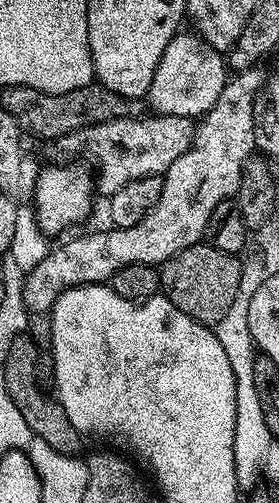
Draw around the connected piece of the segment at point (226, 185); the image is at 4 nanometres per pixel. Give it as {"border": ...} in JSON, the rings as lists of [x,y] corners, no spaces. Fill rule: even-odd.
{"border":[[[257,69],[234,74],[228,80],[214,107],[196,124],[193,144],[183,153],[183,157],[179,157],[165,171],[161,180],[159,201],[155,201],[155,205],[143,217],[143,221],[139,221],[139,225],[113,227],[108,229],[109,231],[93,231],[90,235],[79,236],[78,239],[66,238],[64,240],[66,243],[62,247],[54,246],[49,255],[43,261],[39,261],[39,265],[28,271],[21,285],[21,292],[25,310],[30,316],[48,316],[57,298],[69,287],[85,287],[88,283],[108,284],[114,273],[127,265],[136,263],[160,265],[183,249],[204,240],[207,221],[215,210],[215,205],[219,205],[224,199],[233,199],[236,196],[245,163],[250,155],[254,154],[253,102],[257,99],[257,92],[261,90],[262,82],[262,72],[257,72]]]}

